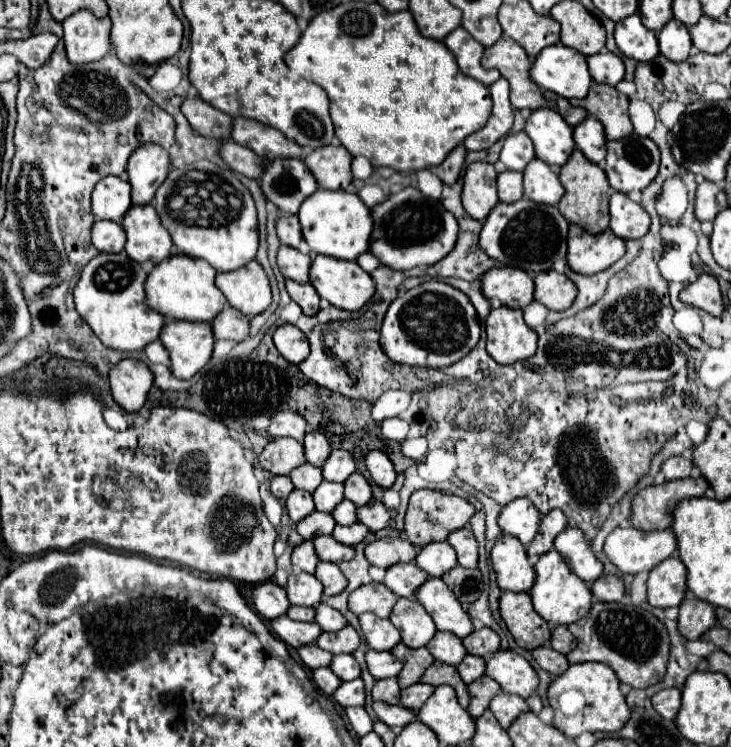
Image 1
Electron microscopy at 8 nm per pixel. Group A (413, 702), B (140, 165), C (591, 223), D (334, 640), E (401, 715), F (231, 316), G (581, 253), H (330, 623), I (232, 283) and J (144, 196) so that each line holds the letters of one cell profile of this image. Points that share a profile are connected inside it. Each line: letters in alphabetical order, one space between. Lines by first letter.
A
B J
C
D
E
F
G
H
I

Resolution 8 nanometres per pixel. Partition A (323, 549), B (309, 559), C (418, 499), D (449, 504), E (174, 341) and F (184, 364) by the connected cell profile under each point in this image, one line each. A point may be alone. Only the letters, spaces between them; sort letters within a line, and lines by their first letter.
A
B
C D
E F

